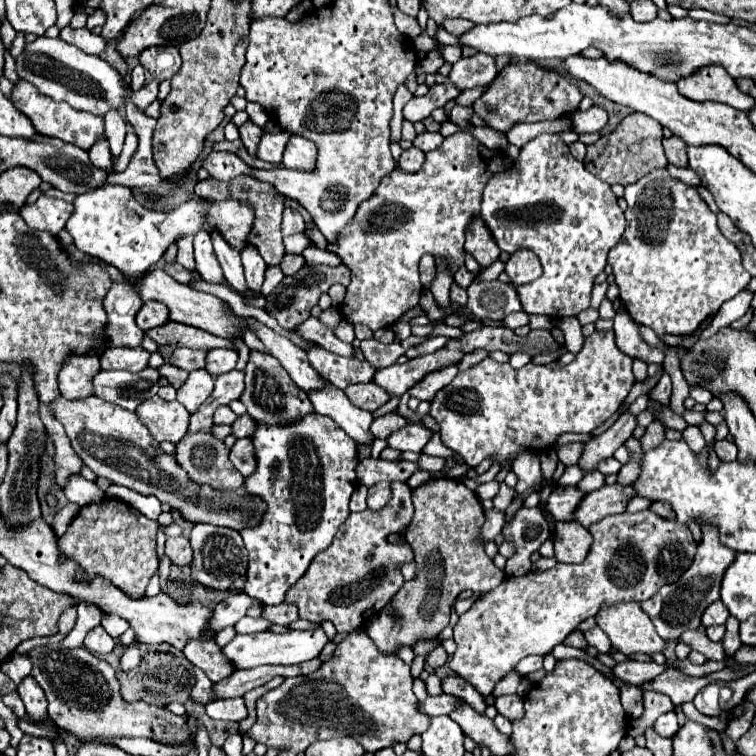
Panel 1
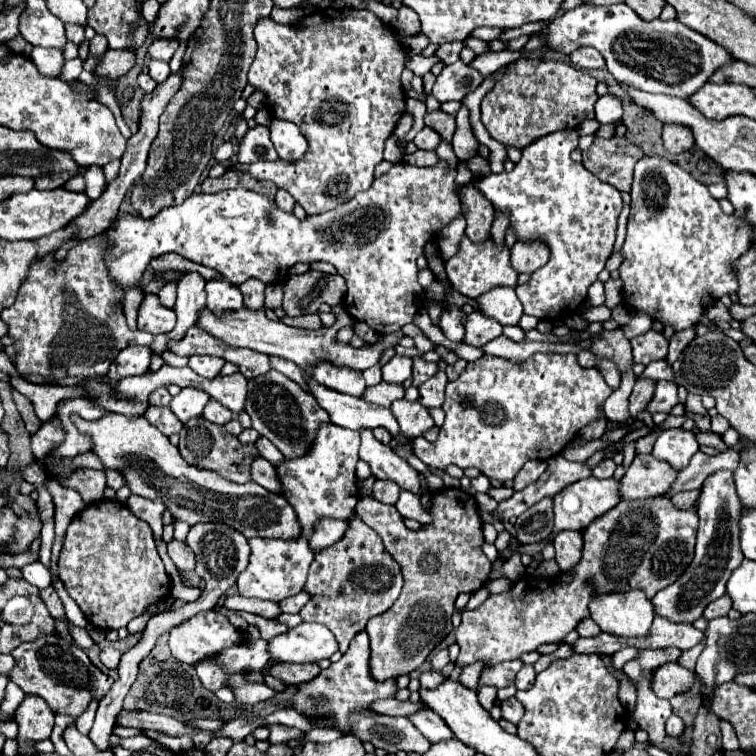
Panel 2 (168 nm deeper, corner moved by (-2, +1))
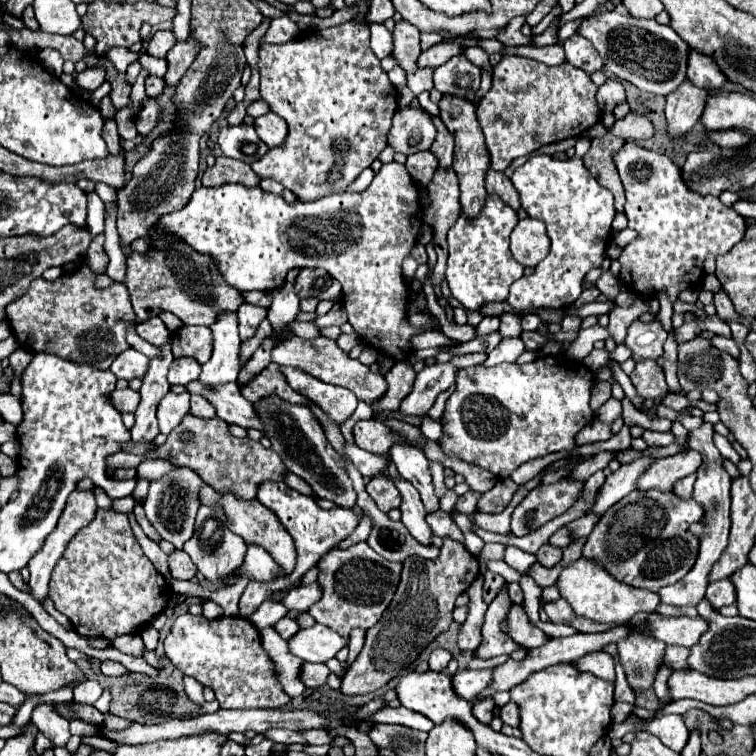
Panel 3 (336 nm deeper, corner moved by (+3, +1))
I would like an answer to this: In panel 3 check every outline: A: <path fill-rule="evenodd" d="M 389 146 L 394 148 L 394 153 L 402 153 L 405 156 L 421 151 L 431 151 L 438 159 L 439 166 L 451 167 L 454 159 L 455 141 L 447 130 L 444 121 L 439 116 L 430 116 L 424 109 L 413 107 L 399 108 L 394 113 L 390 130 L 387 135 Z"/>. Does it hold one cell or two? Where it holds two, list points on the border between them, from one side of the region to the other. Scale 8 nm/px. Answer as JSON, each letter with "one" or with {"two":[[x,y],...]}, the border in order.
{"A":{"two":[[431,116],[430,120],[436,130],[435,137],[430,146],[431,150]]}}

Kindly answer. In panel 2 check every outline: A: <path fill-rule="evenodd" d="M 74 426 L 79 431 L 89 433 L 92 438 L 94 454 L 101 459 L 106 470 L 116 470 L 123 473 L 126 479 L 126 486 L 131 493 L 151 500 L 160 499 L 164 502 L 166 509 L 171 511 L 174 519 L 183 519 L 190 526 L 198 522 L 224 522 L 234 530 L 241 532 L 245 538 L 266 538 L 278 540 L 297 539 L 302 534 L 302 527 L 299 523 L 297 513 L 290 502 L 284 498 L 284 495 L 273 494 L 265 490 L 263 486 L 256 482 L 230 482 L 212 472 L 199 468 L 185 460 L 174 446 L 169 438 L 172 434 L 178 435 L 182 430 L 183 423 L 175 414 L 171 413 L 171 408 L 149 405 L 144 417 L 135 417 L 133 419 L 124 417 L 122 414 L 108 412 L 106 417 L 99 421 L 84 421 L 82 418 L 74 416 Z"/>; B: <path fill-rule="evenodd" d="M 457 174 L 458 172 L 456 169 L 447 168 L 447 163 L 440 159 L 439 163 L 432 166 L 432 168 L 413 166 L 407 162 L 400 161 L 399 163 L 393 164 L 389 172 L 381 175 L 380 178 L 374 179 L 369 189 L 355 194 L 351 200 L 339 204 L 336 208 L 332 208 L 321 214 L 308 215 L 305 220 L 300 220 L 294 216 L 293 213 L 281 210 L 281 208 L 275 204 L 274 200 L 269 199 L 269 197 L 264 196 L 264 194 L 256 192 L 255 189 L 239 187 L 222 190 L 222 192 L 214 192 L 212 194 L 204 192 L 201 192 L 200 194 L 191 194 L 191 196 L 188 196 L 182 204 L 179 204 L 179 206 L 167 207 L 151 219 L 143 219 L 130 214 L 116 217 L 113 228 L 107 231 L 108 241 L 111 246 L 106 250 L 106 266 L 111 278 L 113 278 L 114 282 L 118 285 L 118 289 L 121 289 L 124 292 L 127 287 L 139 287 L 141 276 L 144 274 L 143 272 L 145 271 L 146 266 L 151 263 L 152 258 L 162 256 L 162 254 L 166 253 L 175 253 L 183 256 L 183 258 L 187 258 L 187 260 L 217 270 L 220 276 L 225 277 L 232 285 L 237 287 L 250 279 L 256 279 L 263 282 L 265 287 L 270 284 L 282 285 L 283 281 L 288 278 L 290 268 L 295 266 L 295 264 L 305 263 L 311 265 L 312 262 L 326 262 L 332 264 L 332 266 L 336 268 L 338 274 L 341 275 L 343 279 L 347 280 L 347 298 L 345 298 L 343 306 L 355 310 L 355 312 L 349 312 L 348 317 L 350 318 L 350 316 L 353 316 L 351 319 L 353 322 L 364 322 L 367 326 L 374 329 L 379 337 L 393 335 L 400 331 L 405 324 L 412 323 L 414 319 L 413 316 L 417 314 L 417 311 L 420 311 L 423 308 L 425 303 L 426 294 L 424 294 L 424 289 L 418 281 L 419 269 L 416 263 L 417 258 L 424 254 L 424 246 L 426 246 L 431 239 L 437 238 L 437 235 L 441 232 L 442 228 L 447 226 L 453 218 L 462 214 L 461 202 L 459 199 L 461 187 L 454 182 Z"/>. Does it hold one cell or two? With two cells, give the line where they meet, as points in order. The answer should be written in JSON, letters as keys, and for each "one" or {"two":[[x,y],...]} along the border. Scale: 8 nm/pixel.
{"A":{"two":[[144,416],[155,426],[167,437]]},"B":"one"}

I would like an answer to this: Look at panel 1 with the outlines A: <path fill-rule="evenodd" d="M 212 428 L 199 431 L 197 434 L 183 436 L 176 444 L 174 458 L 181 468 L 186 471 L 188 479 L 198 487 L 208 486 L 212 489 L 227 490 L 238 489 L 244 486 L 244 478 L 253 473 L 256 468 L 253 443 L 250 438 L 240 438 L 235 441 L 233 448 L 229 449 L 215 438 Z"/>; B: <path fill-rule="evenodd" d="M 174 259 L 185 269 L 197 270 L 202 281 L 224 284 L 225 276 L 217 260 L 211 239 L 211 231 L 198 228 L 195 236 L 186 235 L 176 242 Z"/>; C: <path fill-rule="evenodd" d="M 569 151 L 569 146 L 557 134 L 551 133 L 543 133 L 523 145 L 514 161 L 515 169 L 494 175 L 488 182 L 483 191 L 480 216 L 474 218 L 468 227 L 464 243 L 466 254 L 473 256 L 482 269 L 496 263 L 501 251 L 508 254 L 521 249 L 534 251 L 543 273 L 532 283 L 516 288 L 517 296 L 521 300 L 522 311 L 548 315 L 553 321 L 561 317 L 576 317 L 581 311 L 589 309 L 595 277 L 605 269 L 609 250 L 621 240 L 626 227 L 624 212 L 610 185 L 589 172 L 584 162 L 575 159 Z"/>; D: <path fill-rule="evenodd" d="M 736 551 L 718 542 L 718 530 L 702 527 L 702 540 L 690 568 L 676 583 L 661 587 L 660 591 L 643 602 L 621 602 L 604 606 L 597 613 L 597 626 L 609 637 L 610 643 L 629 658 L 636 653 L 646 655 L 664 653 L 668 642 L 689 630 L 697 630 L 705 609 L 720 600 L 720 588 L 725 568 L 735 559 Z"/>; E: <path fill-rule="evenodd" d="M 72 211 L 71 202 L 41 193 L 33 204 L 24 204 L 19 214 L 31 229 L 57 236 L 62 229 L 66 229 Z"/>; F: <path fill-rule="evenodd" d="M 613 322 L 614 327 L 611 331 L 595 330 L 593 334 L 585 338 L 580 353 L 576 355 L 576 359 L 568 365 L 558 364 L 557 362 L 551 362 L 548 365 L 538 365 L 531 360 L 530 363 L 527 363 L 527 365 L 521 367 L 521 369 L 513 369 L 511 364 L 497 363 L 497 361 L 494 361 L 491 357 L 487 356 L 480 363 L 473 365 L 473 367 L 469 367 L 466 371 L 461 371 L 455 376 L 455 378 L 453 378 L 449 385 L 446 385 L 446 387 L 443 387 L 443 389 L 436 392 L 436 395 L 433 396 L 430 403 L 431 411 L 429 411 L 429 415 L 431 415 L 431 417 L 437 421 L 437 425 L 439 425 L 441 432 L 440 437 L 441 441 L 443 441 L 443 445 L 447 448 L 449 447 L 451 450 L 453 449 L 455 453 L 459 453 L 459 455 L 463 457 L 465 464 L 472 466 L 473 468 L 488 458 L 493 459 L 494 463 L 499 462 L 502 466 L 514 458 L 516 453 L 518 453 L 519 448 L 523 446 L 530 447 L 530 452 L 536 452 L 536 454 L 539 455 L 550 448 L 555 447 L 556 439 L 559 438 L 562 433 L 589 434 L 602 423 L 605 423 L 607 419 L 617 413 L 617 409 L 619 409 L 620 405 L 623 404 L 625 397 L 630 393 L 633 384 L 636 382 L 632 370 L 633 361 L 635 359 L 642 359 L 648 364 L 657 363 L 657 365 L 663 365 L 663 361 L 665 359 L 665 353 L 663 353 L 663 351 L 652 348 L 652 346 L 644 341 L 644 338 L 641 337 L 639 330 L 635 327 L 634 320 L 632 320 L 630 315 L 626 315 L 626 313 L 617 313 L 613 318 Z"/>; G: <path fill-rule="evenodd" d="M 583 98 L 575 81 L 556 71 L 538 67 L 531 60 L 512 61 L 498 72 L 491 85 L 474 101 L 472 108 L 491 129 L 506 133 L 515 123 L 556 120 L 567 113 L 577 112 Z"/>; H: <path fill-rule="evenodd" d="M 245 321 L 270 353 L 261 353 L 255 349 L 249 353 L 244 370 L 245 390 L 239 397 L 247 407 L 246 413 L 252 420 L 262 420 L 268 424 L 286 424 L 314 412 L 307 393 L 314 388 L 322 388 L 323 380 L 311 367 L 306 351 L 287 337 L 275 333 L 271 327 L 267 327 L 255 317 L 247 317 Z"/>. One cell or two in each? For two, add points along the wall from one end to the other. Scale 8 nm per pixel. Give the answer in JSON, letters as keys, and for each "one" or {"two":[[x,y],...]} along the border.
{"A":{"two":[[230,449],[228,454],[230,462],[243,478]]},"B":{"two":[[194,236],[193,253],[194,269]]},"C":{"two":[[480,216],[493,242],[501,250]]},"D":{"two":[[640,602],[640,608],[650,618],[656,631],[667,642]]},"E":"one","F":{"two":[[613,330],[614,343],[633,360]]},"G":"one","H":{"two":[[270,353],[288,373],[290,378],[306,393]]}}

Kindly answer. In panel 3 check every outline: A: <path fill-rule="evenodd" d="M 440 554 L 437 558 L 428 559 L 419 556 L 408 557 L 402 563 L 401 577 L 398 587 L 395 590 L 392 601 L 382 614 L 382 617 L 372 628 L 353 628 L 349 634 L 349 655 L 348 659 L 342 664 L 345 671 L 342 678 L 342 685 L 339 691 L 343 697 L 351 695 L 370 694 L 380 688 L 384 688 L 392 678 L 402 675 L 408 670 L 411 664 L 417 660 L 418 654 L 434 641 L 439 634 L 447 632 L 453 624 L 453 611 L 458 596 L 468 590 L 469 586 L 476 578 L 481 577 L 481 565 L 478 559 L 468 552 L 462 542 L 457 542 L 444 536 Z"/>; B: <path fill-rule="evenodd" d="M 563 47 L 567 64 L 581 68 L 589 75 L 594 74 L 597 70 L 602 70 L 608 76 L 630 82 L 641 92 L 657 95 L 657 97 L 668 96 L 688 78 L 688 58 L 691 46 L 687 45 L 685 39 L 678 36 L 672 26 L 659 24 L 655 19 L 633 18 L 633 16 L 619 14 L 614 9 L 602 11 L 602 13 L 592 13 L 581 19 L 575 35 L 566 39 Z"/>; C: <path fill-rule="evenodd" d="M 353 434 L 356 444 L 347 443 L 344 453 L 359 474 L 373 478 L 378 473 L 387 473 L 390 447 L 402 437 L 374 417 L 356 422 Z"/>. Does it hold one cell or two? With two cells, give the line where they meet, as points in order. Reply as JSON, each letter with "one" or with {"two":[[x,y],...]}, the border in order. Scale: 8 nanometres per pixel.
{"A":{"two":[[366,630],[364,643],[353,662],[347,668],[347,671]]},"B":{"two":[[575,35],[580,35],[590,42],[602,60],[603,70]]},"C":{"two":[[355,445],[357,444],[363,449],[374,453],[386,455]]}}

